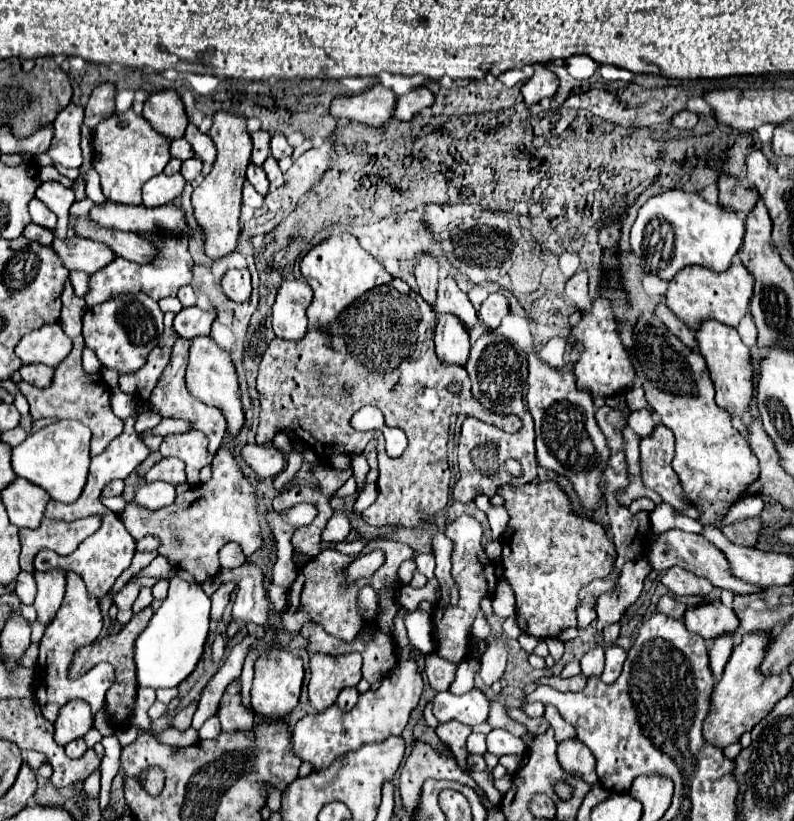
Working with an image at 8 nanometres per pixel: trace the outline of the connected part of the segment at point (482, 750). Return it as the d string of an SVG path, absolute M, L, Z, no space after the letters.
M472 732L466 740L466 749L469 754L484 755L486 753L486 736Z

